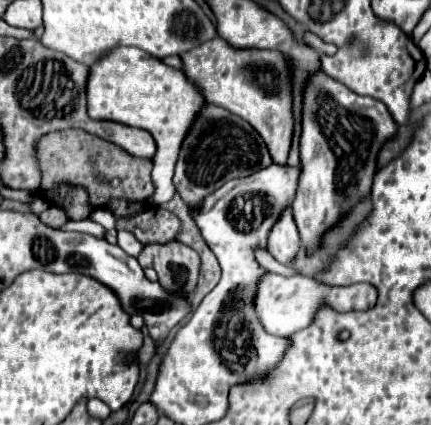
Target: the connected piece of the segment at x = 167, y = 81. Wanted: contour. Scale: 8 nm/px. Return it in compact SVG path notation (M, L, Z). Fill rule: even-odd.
M115 47L109 55L105 55L105 59L89 67L87 115L95 121L117 121L121 125L145 129L157 143L151 173L155 193L147 199L147 205L161 205L173 197L175 187L171 179L179 157L181 139L189 131L203 103L203 95L179 69L167 67L161 59L135 47Z

